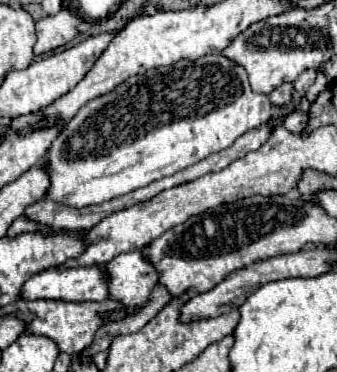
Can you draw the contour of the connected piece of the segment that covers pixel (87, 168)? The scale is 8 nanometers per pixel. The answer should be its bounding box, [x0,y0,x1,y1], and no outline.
[45,52,273,208]

